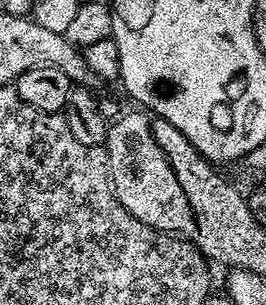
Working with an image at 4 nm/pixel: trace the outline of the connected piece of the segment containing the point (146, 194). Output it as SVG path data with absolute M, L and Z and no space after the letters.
M147 112L128 113L115 118L107 126L106 148L108 150L108 176L112 183L112 192L126 207L134 219L152 225L164 233L179 235L185 239L192 237L188 221L197 221L186 192L182 191L174 168L166 157L166 151L158 147L157 140L151 134L150 117Z

